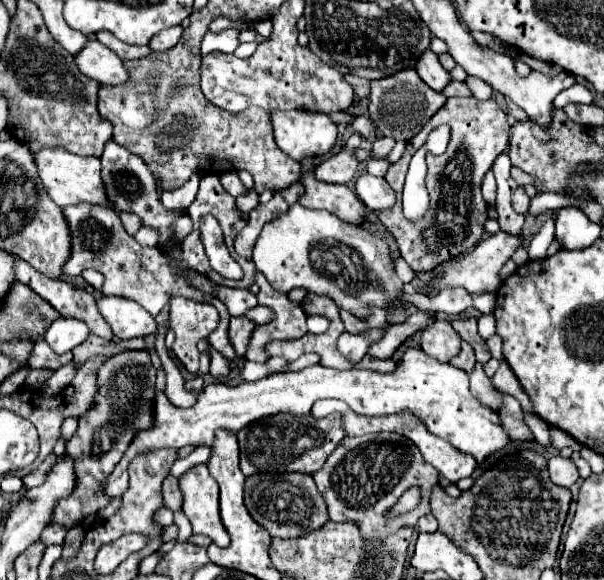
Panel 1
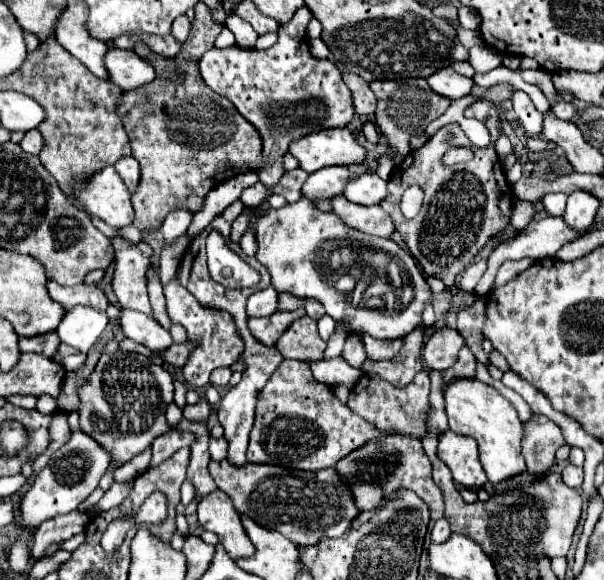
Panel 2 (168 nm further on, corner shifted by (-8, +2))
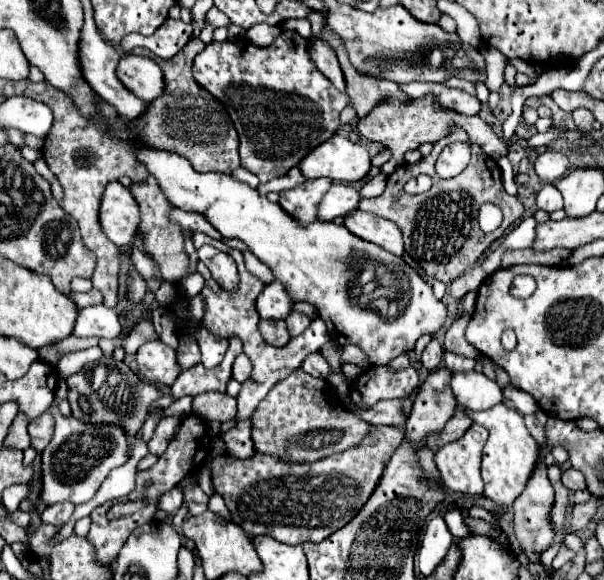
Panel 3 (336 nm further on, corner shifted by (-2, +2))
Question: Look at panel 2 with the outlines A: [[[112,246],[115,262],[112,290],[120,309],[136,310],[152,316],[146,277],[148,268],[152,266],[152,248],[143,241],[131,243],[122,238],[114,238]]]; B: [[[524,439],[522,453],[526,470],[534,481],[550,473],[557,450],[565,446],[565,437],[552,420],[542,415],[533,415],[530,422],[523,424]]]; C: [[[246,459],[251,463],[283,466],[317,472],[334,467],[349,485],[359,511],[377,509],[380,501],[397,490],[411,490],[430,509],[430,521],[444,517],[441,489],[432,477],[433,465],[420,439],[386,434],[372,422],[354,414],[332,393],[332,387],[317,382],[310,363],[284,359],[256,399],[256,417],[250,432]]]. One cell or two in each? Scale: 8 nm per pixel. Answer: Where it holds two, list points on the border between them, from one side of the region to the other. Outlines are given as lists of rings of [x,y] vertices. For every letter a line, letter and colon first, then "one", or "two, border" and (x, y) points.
A: one
B: one
C: two, border (387, 434), (374, 438), (348, 453), (334, 467)

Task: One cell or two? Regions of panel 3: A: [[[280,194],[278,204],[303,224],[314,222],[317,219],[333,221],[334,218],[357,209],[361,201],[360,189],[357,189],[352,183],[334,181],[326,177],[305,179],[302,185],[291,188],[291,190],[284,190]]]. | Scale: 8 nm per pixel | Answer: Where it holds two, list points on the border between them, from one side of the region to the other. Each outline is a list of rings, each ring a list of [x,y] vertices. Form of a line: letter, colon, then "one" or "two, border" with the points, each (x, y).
A: two, border (334, 181), (318, 203), (318, 218)

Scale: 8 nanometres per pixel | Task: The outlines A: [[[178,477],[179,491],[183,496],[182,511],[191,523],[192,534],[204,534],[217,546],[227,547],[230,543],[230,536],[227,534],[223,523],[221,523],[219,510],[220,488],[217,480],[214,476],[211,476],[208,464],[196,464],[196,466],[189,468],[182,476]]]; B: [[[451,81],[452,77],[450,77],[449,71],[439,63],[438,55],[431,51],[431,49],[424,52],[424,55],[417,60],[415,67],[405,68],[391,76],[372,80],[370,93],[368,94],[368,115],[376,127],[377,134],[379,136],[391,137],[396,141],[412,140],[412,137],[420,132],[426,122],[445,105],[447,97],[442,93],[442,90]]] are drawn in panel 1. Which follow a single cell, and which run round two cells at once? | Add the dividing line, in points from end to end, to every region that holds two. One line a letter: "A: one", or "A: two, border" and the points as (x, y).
A: one
B: two, border (415, 67), (416, 73), (431, 88), (441, 92)

